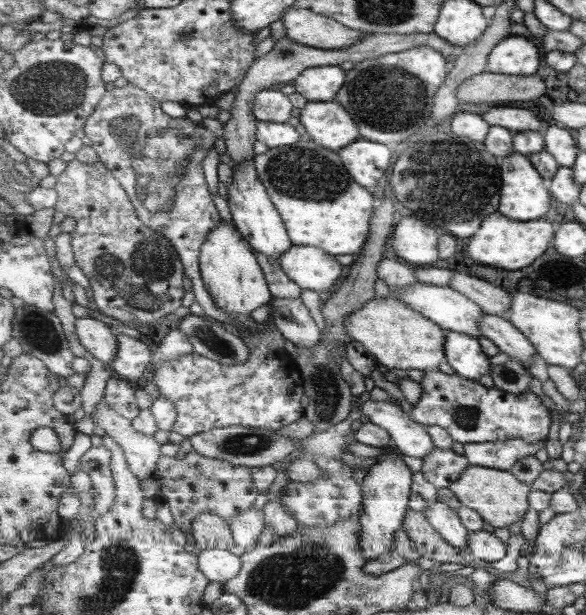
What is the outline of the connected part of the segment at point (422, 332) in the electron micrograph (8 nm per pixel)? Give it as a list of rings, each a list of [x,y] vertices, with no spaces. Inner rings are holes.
[[[393,295],[375,297],[360,310],[350,313],[345,320],[347,335],[361,342],[385,368],[421,371],[437,370],[447,361],[445,353],[446,332],[431,319],[413,311],[406,303]]]

